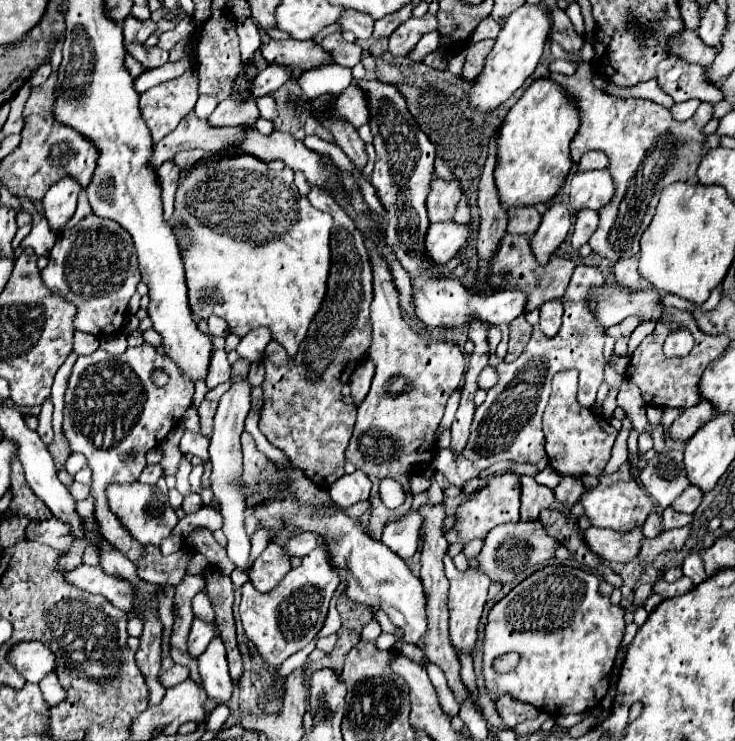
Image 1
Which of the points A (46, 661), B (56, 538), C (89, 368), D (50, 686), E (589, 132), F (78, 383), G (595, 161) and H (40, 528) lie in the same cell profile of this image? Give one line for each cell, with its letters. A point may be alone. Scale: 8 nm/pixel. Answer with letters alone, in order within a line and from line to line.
A
B H
C F
D
E
G

